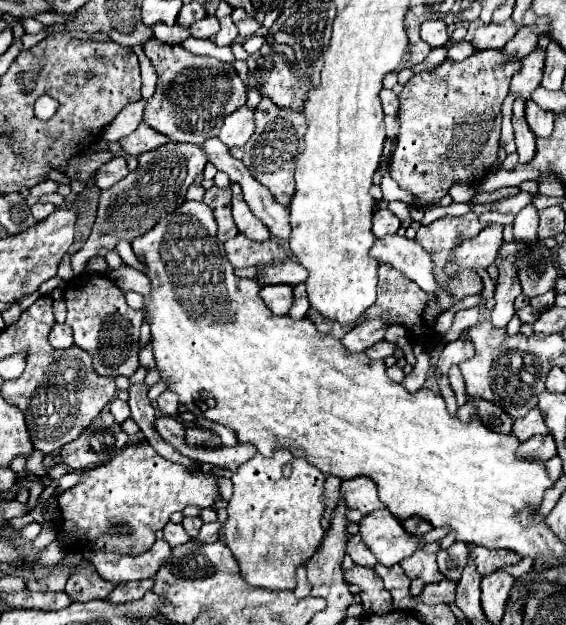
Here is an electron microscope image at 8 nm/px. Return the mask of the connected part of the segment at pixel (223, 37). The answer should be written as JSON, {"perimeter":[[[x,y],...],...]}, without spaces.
{"perimeter":[[[222,17],[220,19],[220,31],[212,37],[212,41],[216,45],[232,45],[232,41],[238,37],[238,29],[236,25],[232,23],[230,17]]]}

